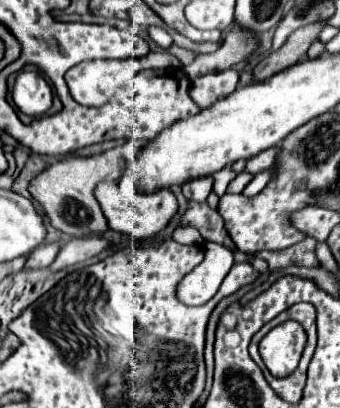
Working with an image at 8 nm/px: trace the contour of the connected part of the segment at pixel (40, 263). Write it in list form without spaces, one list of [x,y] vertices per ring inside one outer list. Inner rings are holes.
[[[55,243],[37,247],[37,249],[27,257],[25,267],[29,267],[29,269],[43,269],[43,267],[49,267],[49,265],[55,261],[57,253],[59,253],[59,245],[55,245]]]

